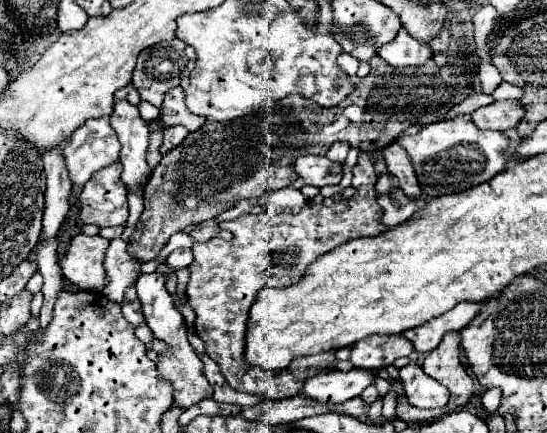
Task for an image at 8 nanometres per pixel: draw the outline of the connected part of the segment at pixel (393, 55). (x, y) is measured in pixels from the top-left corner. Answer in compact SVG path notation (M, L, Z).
M401 28L393 42L383 44L377 54L395 68L421 66L433 56L429 44L417 44L417 40L413 40L413 36L409 36L405 28Z

